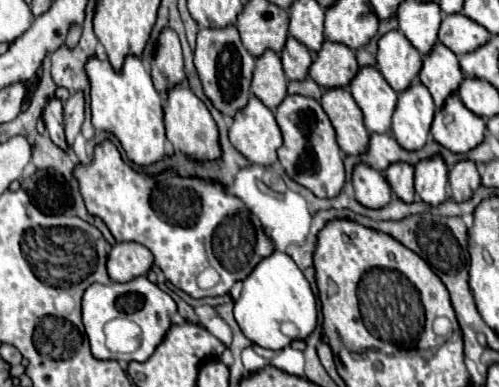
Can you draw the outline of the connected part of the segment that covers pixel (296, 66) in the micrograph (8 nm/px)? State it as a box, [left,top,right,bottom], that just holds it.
[280,36,312,80]

